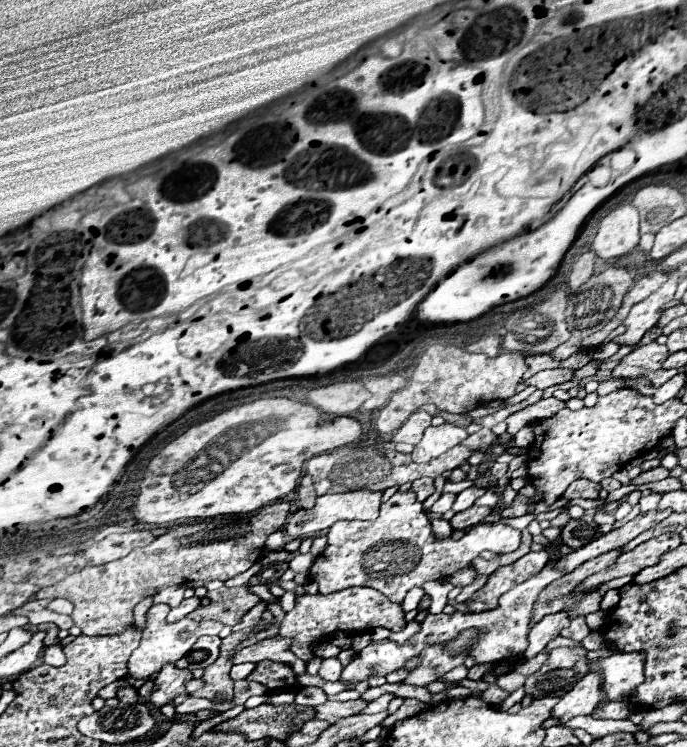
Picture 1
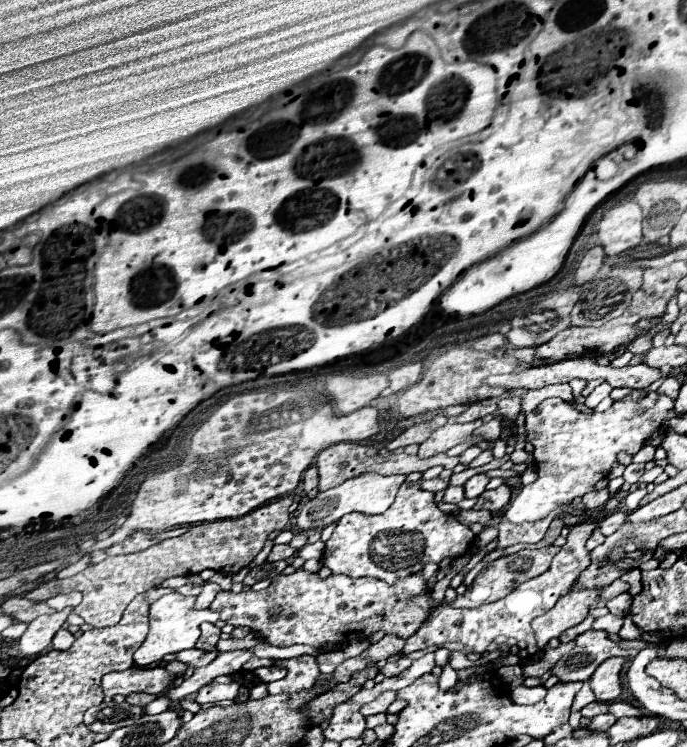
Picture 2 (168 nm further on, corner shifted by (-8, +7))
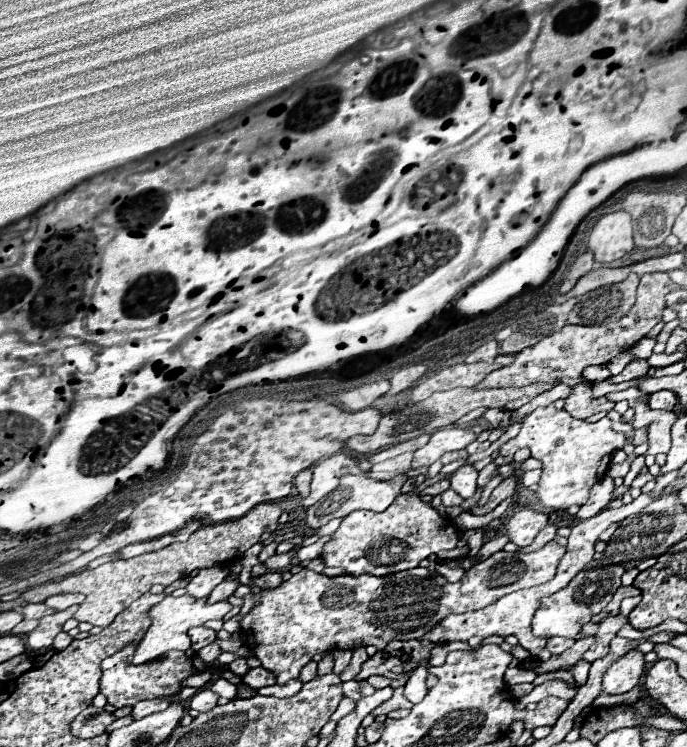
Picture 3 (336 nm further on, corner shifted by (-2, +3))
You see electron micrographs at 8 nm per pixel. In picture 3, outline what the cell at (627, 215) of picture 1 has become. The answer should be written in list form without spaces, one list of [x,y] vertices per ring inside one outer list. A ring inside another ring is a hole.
[[[613,211],[603,215],[589,235],[589,249],[595,253],[597,263],[611,263],[621,259],[633,247],[633,221],[627,211]]]

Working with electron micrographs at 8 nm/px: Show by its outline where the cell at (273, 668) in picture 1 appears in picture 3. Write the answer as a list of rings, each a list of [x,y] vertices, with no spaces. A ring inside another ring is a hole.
[[[257,667],[257,669],[249,669],[243,675],[243,683],[249,685],[251,689],[261,689],[267,685],[275,685],[275,675],[263,667]]]

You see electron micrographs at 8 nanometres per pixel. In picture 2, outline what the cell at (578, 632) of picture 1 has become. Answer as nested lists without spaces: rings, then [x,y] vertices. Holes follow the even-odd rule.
[[[587,617],[583,623],[568,629],[567,631],[563,632],[559,636],[559,640],[561,643],[567,643],[573,641],[578,635],[581,633],[585,633],[587,629],[591,629],[591,625],[593,625],[593,617]]]

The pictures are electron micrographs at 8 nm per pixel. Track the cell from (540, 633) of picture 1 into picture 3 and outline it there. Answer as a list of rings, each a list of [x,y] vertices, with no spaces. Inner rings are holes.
[[[593,559],[563,591],[557,591],[541,599],[541,607],[533,619],[533,633],[537,637],[577,637],[581,627],[591,621],[593,615],[605,609],[613,593],[621,587],[621,565],[613,565],[605,559]]]

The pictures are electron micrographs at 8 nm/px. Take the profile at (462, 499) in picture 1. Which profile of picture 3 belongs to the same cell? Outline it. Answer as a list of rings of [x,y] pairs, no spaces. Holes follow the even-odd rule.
[[[463,465],[451,477],[451,489],[457,491],[463,499],[469,499],[477,491],[477,471],[473,465]]]

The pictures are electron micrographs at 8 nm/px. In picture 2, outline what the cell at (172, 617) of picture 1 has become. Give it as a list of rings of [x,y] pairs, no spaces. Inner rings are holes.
[[[207,583],[207,585],[203,585],[203,591],[201,591],[201,595],[197,597],[195,605],[197,605],[199,609],[209,607],[209,605],[213,603],[213,599],[215,599],[215,595],[217,595],[219,591],[221,591],[221,587],[219,587],[219,585],[215,585],[215,583]]]

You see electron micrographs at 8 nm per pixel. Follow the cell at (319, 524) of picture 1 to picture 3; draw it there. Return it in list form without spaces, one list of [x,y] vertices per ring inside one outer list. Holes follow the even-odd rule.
[[[345,475],[341,479],[341,485],[335,489],[337,495],[329,497],[329,499],[321,499],[319,503],[315,503],[315,505],[311,505],[307,509],[305,523],[311,529],[319,529],[325,523],[329,523],[331,519],[335,519],[335,517],[339,517],[339,519],[341,517],[347,517],[349,513],[353,513],[357,509],[367,509],[367,511],[377,511],[377,513],[379,511],[385,511],[393,503],[393,499],[397,497],[397,493],[401,491],[401,485],[405,483],[405,479],[407,479],[405,475],[401,475],[395,481],[375,481],[375,479],[365,477],[365,475]]]

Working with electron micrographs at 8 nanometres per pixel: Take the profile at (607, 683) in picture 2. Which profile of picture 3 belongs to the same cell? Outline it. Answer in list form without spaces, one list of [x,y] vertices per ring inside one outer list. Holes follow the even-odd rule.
[[[633,649],[627,655],[623,655],[619,661],[615,661],[603,675],[603,691],[609,695],[627,693],[631,691],[645,671],[643,653]]]

